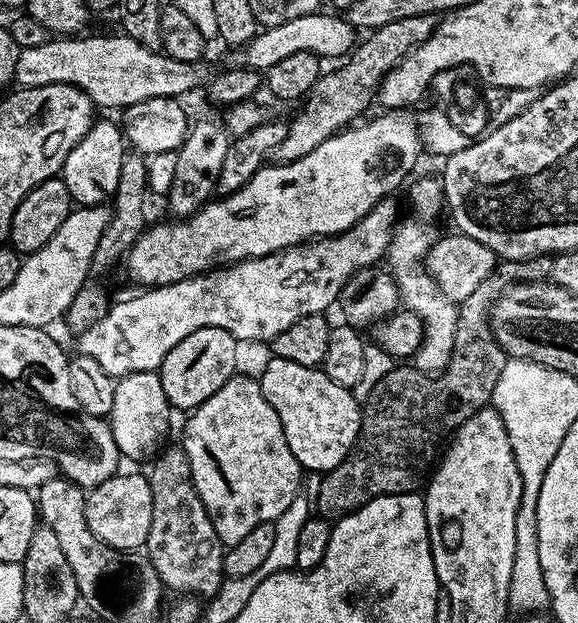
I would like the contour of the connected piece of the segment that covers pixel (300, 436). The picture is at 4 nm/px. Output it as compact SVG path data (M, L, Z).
M271 356L264 366L263 373L257 379L265 398L269 398L269 406L277 410L277 418L281 418L281 430L285 430L285 442L289 442L289 450L293 450L293 458L297 458L300 469L316 474L332 472L345 459L359 433L359 423L363 421L360 401L355 401L355 392L345 386L337 386L333 378L323 373L322 367L310 368L297 362L289 362L289 358Z

